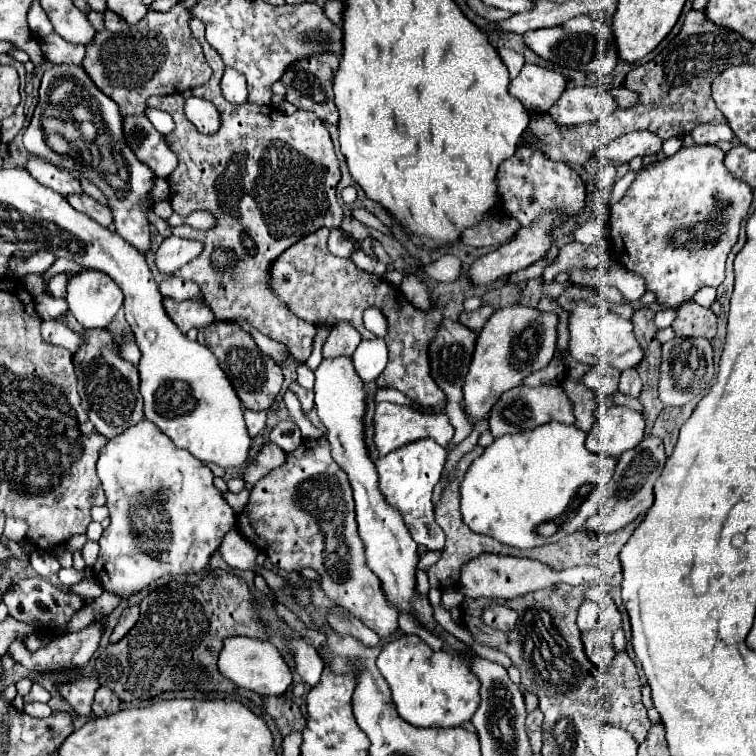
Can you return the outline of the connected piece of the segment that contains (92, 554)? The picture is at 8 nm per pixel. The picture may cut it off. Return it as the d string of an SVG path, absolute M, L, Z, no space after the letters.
M86 543L82 547L82 559L86 561L86 565L92 567L94 561L96 561L96 557L98 557L98 543Z

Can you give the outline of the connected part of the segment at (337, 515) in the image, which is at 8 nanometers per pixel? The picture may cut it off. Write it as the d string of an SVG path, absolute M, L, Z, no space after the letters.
M324 437L320 439L304 439L302 445L286 455L286 463L278 469L272 469L258 485L252 487L248 505L236 515L238 533L264 549L272 565L284 571L300 571L306 567L316 569L322 575L322 589L326 595L340 607L348 609L354 617L358 617L364 625L368 625L380 641L386 641L398 631L398 611L388 605L386 595L380 587L380 579L366 567L364 543L358 535L358 525L354 517L354 497L352 487L346 473L330 455L330 445Z

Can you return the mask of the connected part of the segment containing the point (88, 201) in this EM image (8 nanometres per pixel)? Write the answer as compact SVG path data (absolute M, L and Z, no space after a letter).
M68 195L66 201L68 201L76 211L80 211L80 213L88 215L90 219L94 219L98 225L108 227L108 225L112 223L112 213L110 213L110 209L104 207L102 203L98 203L96 199L88 197L88 195L72 195L72 197Z

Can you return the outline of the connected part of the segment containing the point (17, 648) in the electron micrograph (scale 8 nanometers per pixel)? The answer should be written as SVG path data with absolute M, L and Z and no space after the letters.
M92 623L90 627L68 633L66 637L54 637L46 647L38 649L36 653L30 653L22 641L14 641L8 649L8 653L22 663L26 669L32 671L56 671L56 669L68 669L68 667L84 667L94 651L100 645L102 637L102 625Z

